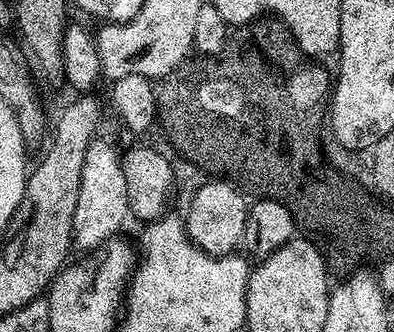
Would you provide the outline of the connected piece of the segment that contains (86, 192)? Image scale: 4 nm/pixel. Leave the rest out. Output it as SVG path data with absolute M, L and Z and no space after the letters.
M96 139L86 151L82 168L81 188L73 213L72 248L78 252L91 251L101 246L122 227L129 214L128 192L120 154L107 142Z

